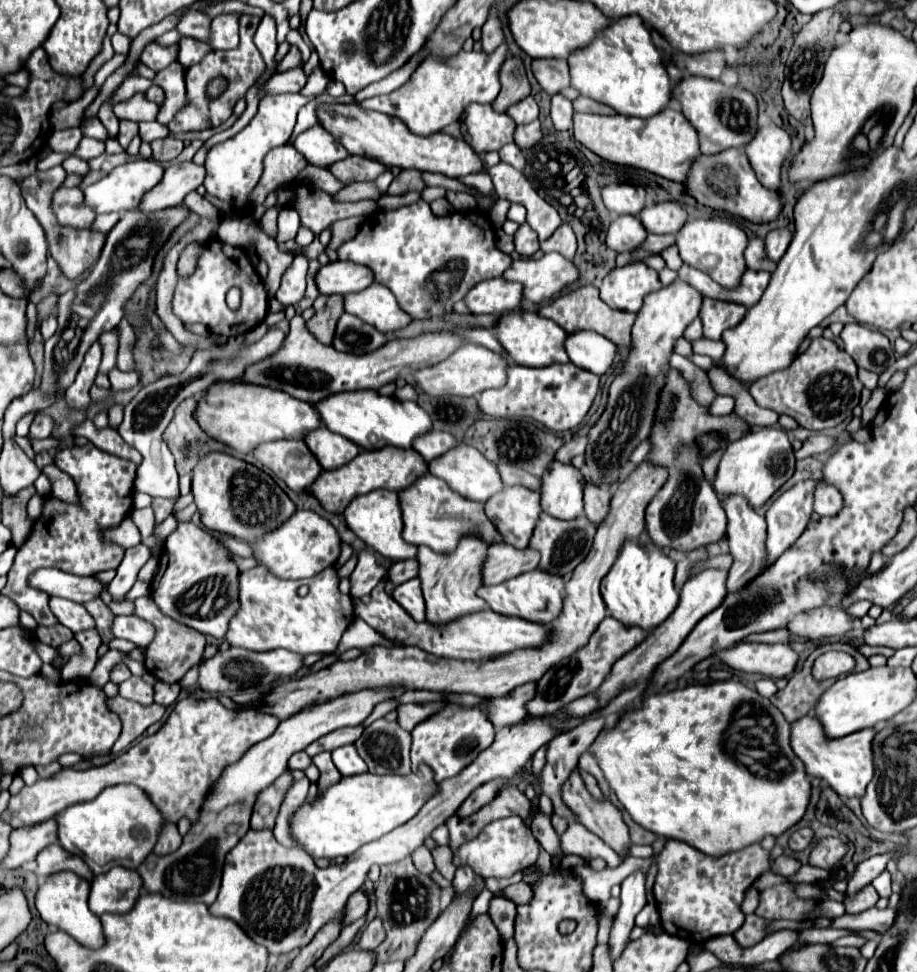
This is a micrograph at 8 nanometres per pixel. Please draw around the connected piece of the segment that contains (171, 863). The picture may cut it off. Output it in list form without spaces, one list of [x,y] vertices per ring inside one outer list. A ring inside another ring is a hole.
[[[380,688],[380,690],[360,690],[352,694],[344,694],[340,698],[334,698],[330,702],[318,704],[314,708],[302,710],[294,714],[292,718],[280,722],[276,732],[268,736],[266,740],[254,744],[238,762],[224,768],[222,776],[212,784],[210,792],[206,794],[198,818],[192,822],[192,828],[184,836],[180,848],[168,856],[156,856],[154,852],[146,856],[146,860],[136,868],[136,872],[142,876],[144,890],[146,892],[160,892],[166,898],[184,902],[204,902],[212,904],[220,890],[220,876],[224,858],[238,844],[238,840],[248,832],[250,828],[250,816],[256,804],[258,794],[268,788],[284,770],[288,764],[288,758],[294,752],[304,750],[310,742],[318,740],[320,736],[338,730],[342,726],[358,726],[362,720],[368,718],[372,708],[378,702],[384,702],[392,696],[400,696],[402,688]],[[238,828],[238,830],[234,830]]]

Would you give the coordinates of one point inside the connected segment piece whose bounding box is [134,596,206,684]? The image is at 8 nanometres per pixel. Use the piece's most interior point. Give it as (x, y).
(176, 648)

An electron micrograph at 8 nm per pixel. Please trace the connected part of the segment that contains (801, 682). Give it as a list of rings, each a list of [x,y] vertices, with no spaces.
[[[832,642],[832,644],[822,644],[818,646],[804,662],[802,670],[792,674],[792,678],[788,680],[786,688],[784,690],[778,690],[774,696],[770,696],[770,702],[784,714],[784,718],[792,724],[794,720],[800,720],[804,716],[808,716],[812,712],[812,706],[816,704],[818,696],[834,684],[834,680],[814,680],[812,678],[812,662],[828,652],[828,650],[846,650],[850,656],[854,656],[856,660],[856,672],[862,672],[862,670],[868,670],[870,664],[868,660],[852,646],[844,644],[844,642]]]

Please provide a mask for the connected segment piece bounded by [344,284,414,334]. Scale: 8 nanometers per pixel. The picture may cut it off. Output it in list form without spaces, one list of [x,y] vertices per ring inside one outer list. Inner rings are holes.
[[[372,284],[362,292],[346,294],[344,310],[352,312],[354,316],[358,316],[360,320],[384,334],[402,330],[414,320],[398,306],[392,292],[382,284]]]

